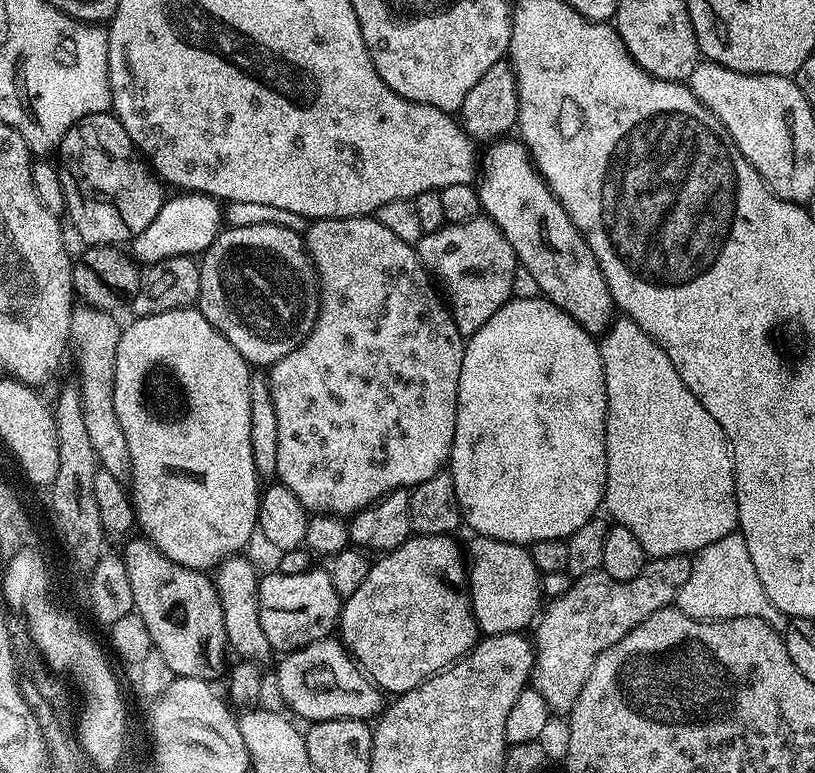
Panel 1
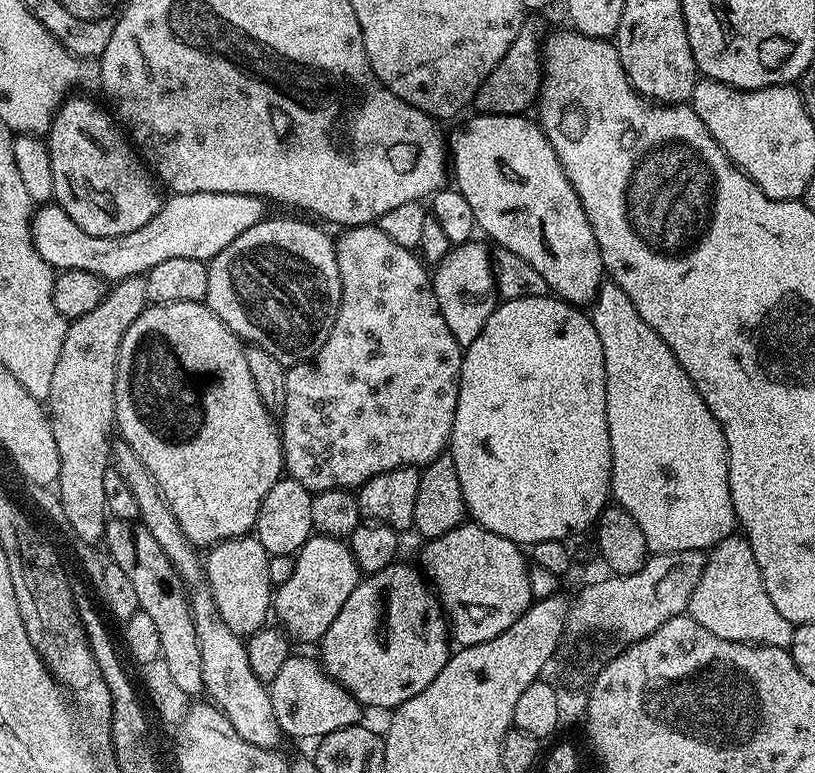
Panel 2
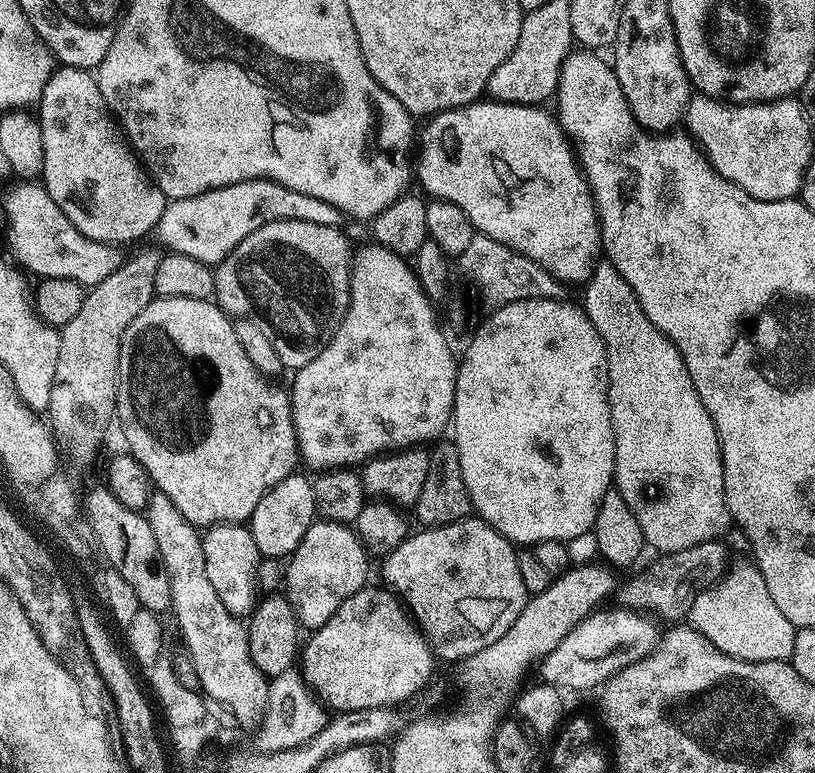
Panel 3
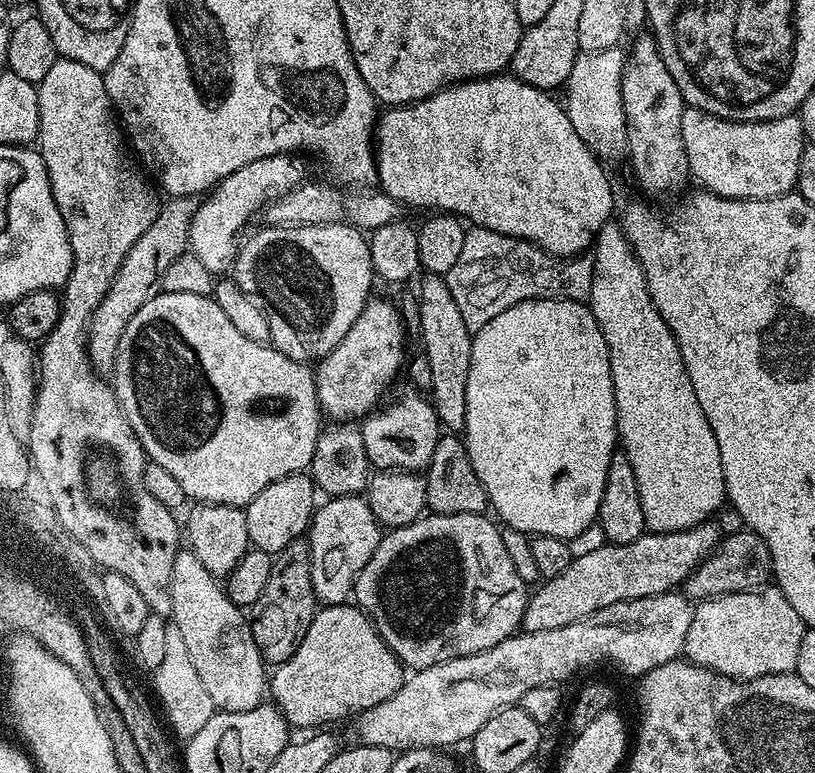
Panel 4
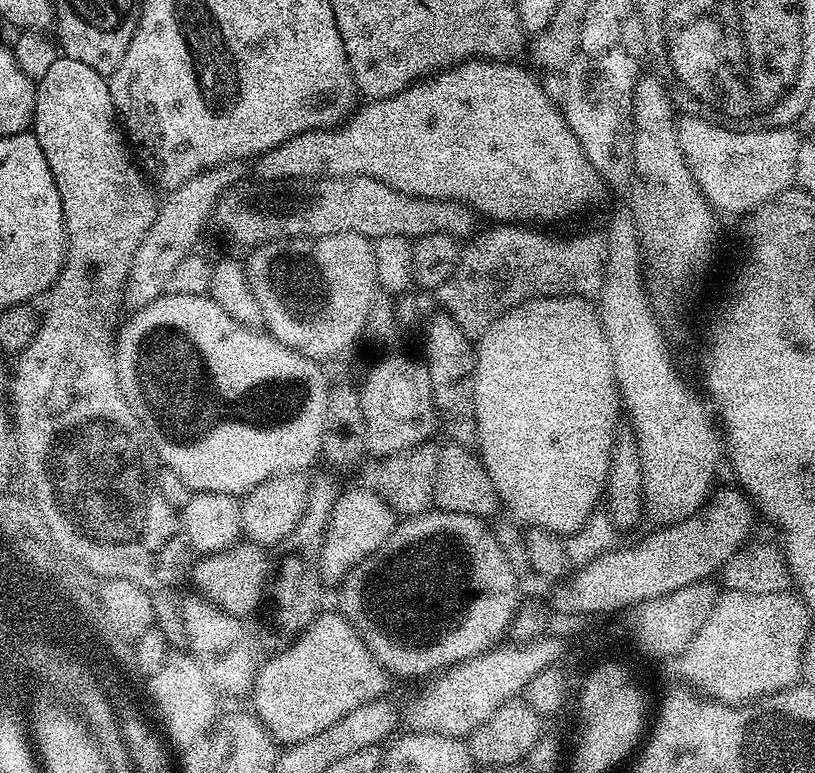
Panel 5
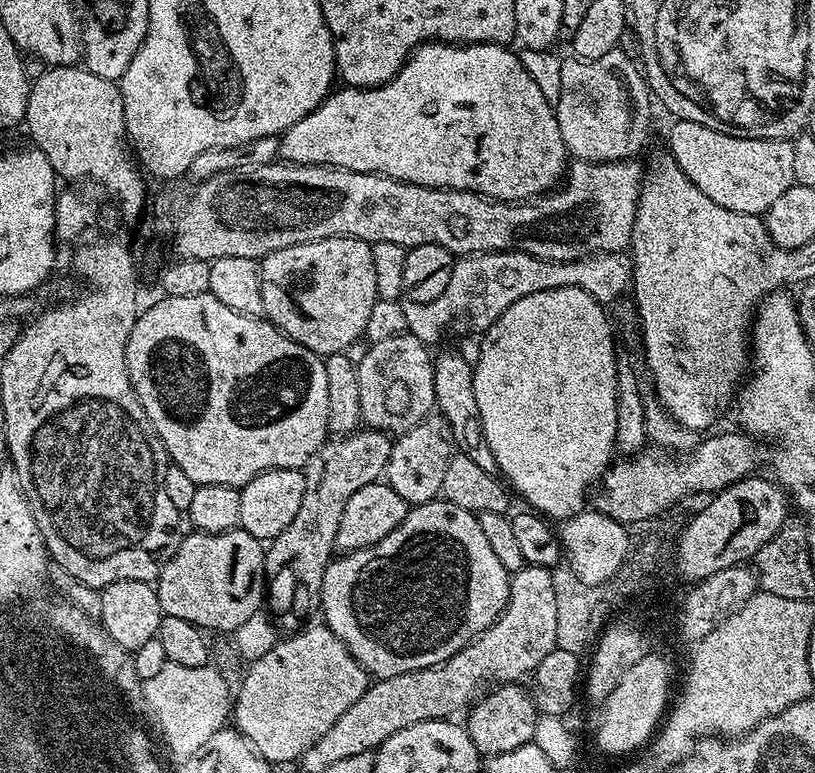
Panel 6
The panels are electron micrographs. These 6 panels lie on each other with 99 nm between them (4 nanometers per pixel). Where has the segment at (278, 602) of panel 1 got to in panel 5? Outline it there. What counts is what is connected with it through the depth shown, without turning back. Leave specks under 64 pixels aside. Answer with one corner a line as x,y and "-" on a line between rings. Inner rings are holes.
371,487
348,488
341,491
328,519
320,555
320,577
325,585
336,586
352,573
370,554
374,554
390,538
398,523
398,516
391,506

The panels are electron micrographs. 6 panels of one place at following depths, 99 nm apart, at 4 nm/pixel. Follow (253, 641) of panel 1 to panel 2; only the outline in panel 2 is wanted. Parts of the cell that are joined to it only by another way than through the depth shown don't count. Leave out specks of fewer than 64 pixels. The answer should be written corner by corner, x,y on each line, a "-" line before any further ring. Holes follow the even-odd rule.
252,534
211,545
203,557
204,579
218,606
218,614
238,637
252,636
269,623
274,608
274,586
270,582
268,558
262,542
258,542

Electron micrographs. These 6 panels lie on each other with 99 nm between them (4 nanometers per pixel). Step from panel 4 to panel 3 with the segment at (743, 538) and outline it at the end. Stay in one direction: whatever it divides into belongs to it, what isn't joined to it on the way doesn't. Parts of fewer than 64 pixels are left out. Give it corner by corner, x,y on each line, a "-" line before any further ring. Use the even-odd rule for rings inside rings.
720,540
702,542
698,546
690,546
690,550
669,552
656,559
660,560
654,561
637,580
630,581
624,590
619,591
619,603
626,608
658,612
668,620
676,620
672,622
683,621
690,606
694,606
694,598
717,584
729,567
728,548

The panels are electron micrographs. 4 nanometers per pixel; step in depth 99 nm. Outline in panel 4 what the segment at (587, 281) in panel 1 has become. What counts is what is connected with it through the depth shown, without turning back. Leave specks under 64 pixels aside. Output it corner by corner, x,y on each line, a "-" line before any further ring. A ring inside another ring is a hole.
497,74
474,80
465,80
453,84
451,88
428,96
424,100
417,100
414,104
392,106
388,112
379,117
378,131
374,136
374,151
376,153
376,171
378,184
390,199
401,205
409,204
412,208
432,208
444,214
451,214
463,218
469,225
496,231
498,234
513,236
516,239
528,240
539,245
540,249
551,256
561,258
579,257
593,247
594,237
603,224
609,223
612,216
612,184
604,173
605,165
597,159
595,153
588,148
586,142
578,136
571,125
565,105
555,100
555,95
549,94
543,88
535,88
526,82
516,79
511,74

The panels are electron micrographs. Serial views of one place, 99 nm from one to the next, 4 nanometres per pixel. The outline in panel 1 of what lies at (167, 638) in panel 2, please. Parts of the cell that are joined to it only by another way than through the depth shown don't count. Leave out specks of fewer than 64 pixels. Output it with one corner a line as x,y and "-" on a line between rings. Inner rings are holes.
147,538
123,541
122,555
126,562
126,574
130,577
130,586
134,593
134,610
146,622
146,630
150,630
152,643
163,655
163,661
177,677
186,679
198,678
211,681
212,675
224,664
224,652
228,648
226,626
222,618
222,602
216,593
216,585
211,575
203,571
187,568
162,554
158,546

